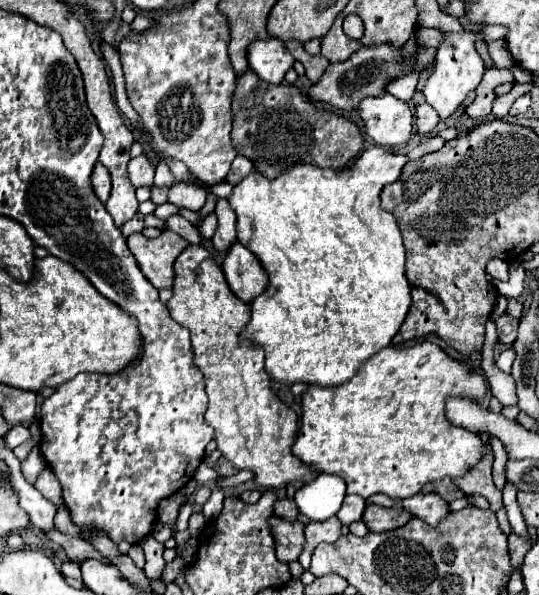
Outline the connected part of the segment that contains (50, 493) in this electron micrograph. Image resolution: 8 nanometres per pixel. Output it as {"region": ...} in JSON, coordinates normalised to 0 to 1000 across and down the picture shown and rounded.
{"region":[[[74,793],[63,820],[78,827],[78,834],[85,834],[93,844],[115,844],[115,830],[111,830],[111,810],[104,810],[104,800],[96,793]]]}

